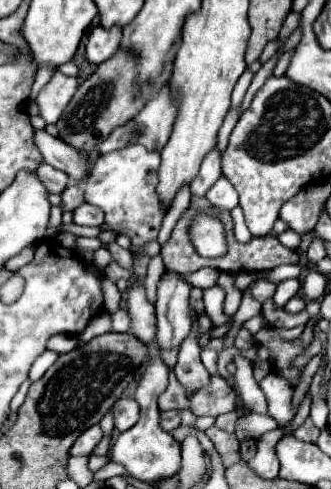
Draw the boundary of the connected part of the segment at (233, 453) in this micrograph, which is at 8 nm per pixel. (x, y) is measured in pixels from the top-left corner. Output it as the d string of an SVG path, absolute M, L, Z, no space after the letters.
M210 427L204 433L214 443L214 449L220 453L224 467L230 467L230 465L238 463L238 459L240 459L240 453L238 453L240 441L236 439L236 435L228 435L226 431L220 431L218 427Z

